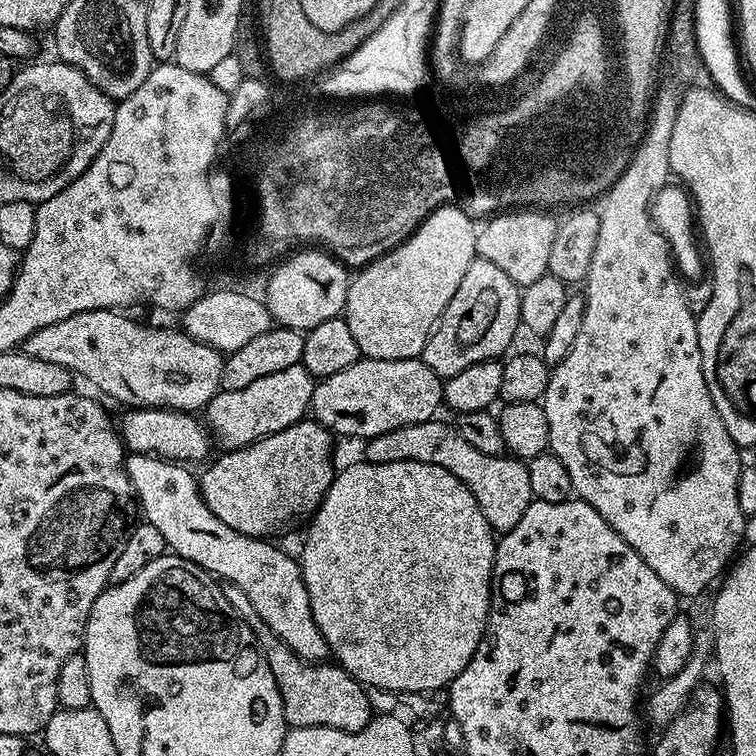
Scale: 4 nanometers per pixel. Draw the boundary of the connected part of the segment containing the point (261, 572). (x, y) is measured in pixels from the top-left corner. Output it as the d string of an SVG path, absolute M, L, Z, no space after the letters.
M132 454L125 459L124 468L136 491L143 519L162 533L165 545L175 555L194 562L221 581L238 586L250 598L254 610L258 610L258 618L270 626L291 652L313 662L329 659L328 643L312 617L310 594L306 594L306 582L295 555L287 556L271 544L271 539L230 530L222 518L208 509L200 496L197 477L191 476L183 463L151 454Z

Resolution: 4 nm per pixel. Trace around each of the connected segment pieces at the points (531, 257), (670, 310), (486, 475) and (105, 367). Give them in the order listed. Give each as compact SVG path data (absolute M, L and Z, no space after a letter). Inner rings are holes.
M508 210L494 216L493 220L479 225L476 233L477 257L494 262L494 266L498 266L514 283L521 286L538 282L538 278L547 276L557 217L552 217L544 210Z
M662 84L655 89L648 113L647 128L640 144L629 158L624 172L604 192L599 201L601 204L598 204L600 213L598 246L594 246L594 262L590 262L586 281L588 292L586 291L584 296L582 331L574 341L574 346L570 346L570 354L566 354L566 358L562 358L562 362L551 369L542 403L546 414L546 426L550 426L549 449L560 459L562 466L566 466L573 493L590 506L594 506L594 510L598 510L598 514L602 514L602 518L610 522L613 530L622 534L622 538L626 538L630 546L634 546L642 562L646 562L646 566L650 566L650 570L654 570L654 574L658 574L658 578L662 578L662 582L666 582L666 586L670 586L677 597L684 598L684 596L696 596L699 592L706 591L708 587L711 589L721 579L722 573L729 567L730 561L737 555L744 540L746 517L742 506L738 506L738 478L742 467L740 461L742 452L730 438L714 406L714 398L710 398L710 390L706 386L706 378L702 370L702 354L698 346L697 317L694 315L694 308L692 312L683 290L680 289L682 280L674 267L668 243L652 223L649 212L656 192L670 180L670 138L674 134L674 122L678 118L682 95L681 89L676 89L674 85Z
M440 418L378 434L365 444L368 445L364 448L363 459L369 464L426 462L442 466L442 470L450 470L450 474L454 474L454 478L463 482L470 494L474 494L474 502L482 506L482 514L486 514L486 522L496 534L514 530L514 526L518 526L518 521L522 519L522 514L526 514L526 506L530 506L534 499L525 461L517 460L511 454L481 454L462 439L462 434L458 434L455 426L451 423L443 424Z
M99 308L62 318L62 322L54 322L54 326L42 326L42 330L34 330L34 334L24 340L22 351L30 354L30 358L38 358L38 362L54 362L54 366L68 368L79 379L81 376L89 380L110 399L128 404L124 406L129 409L170 408L173 412L196 414L207 408L216 393L221 391L224 356L217 348L206 346L190 338L179 327L176 328L151 328L148 324L131 320L128 314L121 314L111 308Z

